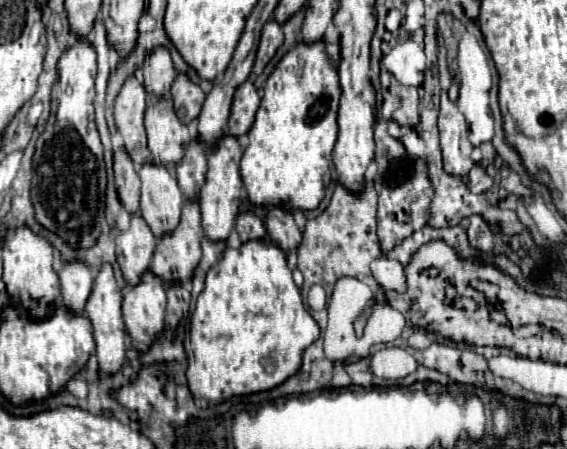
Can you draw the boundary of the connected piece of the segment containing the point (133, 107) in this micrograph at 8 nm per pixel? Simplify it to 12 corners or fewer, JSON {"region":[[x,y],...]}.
{"region":[[127,79],[115,99],[115,123],[139,169],[151,161],[143,115],[145,87]]}

